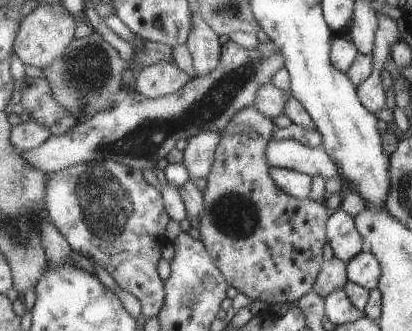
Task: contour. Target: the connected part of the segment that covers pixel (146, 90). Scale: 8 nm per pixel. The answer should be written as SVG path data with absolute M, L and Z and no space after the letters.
M154 62L143 68L136 78L136 88L145 98L161 98L181 90L191 76L181 70L177 63Z

